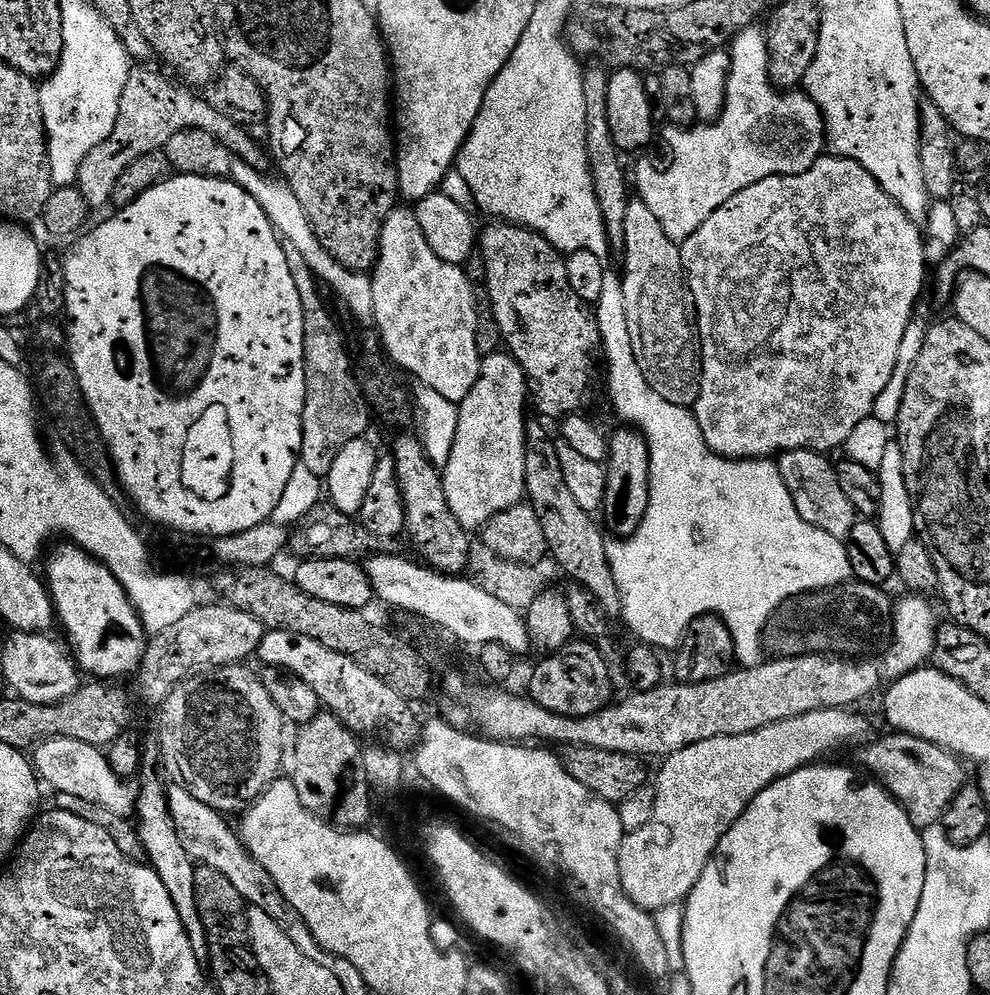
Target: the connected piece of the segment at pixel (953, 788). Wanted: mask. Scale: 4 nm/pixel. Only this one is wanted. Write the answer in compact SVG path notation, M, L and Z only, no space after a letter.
M895 730L887 734L889 736L880 736L877 740L869 739L859 749L859 767L869 768L876 775L873 777L903 806L914 827L921 830L937 827L943 821L944 811L950 802L965 787L965 761L942 746L917 736L908 736Z

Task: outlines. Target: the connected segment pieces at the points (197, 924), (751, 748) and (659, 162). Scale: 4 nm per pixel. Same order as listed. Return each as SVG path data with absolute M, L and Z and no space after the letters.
M156 780L146 781L144 789L139 789L134 816L138 821L140 841L147 863L162 878L162 886L166 886L170 898L174 898L174 906L182 918L182 926L190 938L190 946L194 946L194 954L201 958L207 957L210 937L206 926L202 926L202 914L198 914L198 898L194 894L197 865L190 854L186 854L186 846L182 846L180 831L174 826L174 818L170 814L165 785L160 785Z
M852 708L810 710L750 734L706 738L706 742L686 746L667 757L661 763L660 777L654 780L654 818L642 830L627 833L620 847L625 894L653 914L662 906L687 901L702 878L702 870L712 861L718 842L759 792L780 777L827 757L824 755L831 748L859 745L867 732L867 718Z
M753 26L742 30L730 41L732 65L726 82L726 102L719 120L700 122L695 126L668 126L659 133L656 153L653 156L641 155L634 172L634 188L638 199L650 206L651 212L658 218L666 238L683 246L734 194L762 182L762 178L771 176L793 176L802 174L814 166L826 152L824 135L824 115L816 103L803 90L781 90L768 77L768 37L765 29Z

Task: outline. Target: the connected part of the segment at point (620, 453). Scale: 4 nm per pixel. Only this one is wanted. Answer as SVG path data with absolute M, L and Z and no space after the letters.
M620 426L616 433L608 436L606 467L608 477L602 509L603 523L613 537L633 536L638 526L642 526L642 518L646 518L646 510L650 506L650 450L647 436L635 426Z

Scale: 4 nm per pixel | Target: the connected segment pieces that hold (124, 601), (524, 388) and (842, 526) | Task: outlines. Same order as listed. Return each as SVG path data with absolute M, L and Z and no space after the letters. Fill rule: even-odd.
M57 544L60 545L53 550L53 560L48 564L46 583L58 624L64 627L72 643L76 664L92 675L89 677L101 682L116 682L119 676L135 677L149 641L127 590L107 566L76 544ZM123 652L128 652L124 660L116 660Z
M507 351L492 352L480 361L478 382L470 394L460 401L460 417L458 430L454 434L454 442L450 450L450 458L442 469L446 500L450 502L450 510L458 522L462 522L469 534L483 530L498 514L510 510L510 506L521 503L526 493L526 430L528 420L524 416L524 407L530 404L528 379L524 376L522 366Z
M808 448L780 452L778 463L782 482L786 482L786 490L790 490L790 498L794 498L798 514L802 514L810 526L818 526L818 530L826 530L826 534L847 541L850 530L854 530L856 525L858 513L838 482L835 463L825 453L812 452Z

